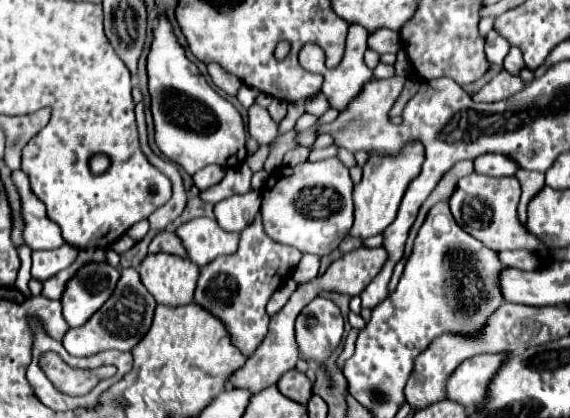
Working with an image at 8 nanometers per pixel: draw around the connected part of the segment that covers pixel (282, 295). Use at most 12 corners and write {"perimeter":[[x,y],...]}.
{"perimeter":[[294,280],[286,282],[274,292],[266,310],[270,314],[288,302],[296,290]]}

